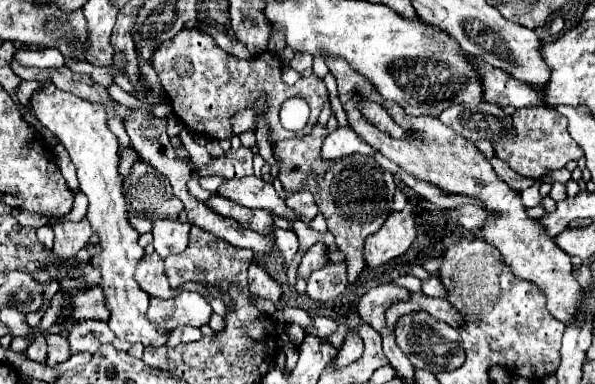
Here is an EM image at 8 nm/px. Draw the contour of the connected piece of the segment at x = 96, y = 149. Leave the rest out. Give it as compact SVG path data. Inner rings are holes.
M48 86L40 92L32 94L32 110L38 120L58 136L58 140L68 150L76 170L80 190L88 198L88 222L92 230L98 234L100 252L90 258L92 266L100 270L100 286L106 296L106 306L110 312L108 326L110 330L126 338L128 342L142 342L144 346L162 346L166 344L168 332L154 326L146 318L148 310L148 294L134 280L134 266L138 258L144 254L144 248L138 246L138 232L132 228L128 220L128 206L122 194L122 176L118 172L120 154L118 154L118 138L108 128L106 110L98 104L92 104L84 98L78 98L70 92L58 90L56 86Z

